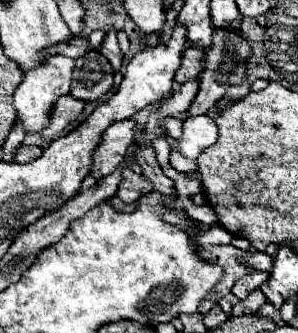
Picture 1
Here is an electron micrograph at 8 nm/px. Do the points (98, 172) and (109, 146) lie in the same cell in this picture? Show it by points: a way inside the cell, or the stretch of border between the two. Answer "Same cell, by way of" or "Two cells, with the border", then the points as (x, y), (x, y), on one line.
Same cell, by way of (97, 170)

